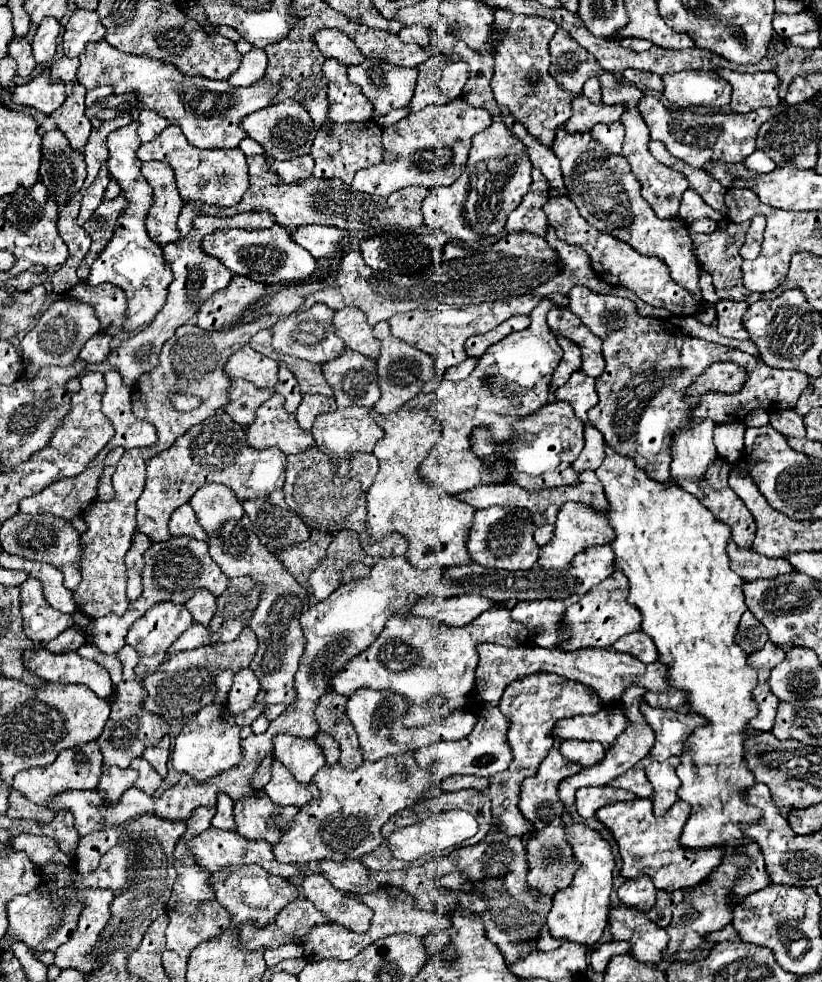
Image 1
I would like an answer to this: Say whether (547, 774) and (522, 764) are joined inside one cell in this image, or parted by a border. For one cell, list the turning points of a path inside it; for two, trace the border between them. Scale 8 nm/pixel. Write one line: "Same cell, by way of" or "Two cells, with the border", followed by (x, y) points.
Two cells, with the border (532, 827), (531, 823), (521, 814), (517, 806), (520, 787), (523, 780), (537, 773), (541, 762), (543, 762), (549, 750), (553, 747), (554, 739)

